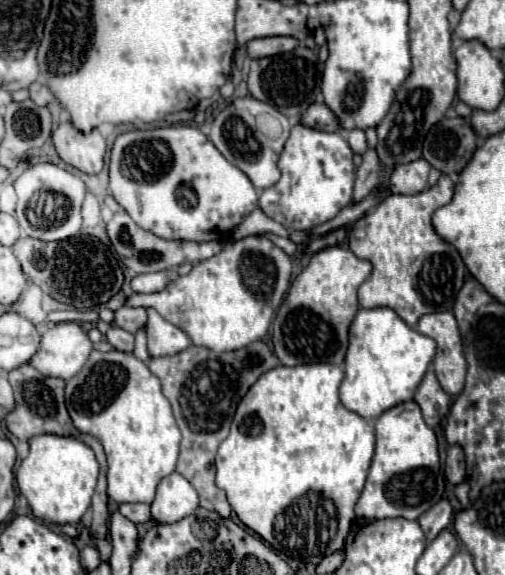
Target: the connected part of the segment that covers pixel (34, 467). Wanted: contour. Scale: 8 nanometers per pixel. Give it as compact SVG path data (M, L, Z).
M42 434L30 440L30 452L22 460L16 482L26 496L28 506L36 518L48 524L78 524L84 512L90 508L90 498L96 488L98 462L94 452L76 438Z

